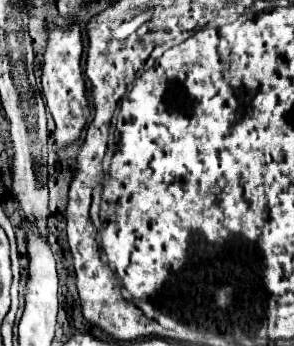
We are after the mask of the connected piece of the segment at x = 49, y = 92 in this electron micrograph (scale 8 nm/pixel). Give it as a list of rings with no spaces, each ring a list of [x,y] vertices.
[[[69,26],[69,28],[55,28],[49,32],[49,42],[45,50],[45,64],[43,64],[43,98],[45,104],[55,120],[55,144],[59,148],[67,148],[75,144],[87,126],[91,108],[87,102],[87,88],[85,88],[85,76],[81,70],[81,54],[83,54],[83,42],[81,42],[81,30],[79,26]]]

